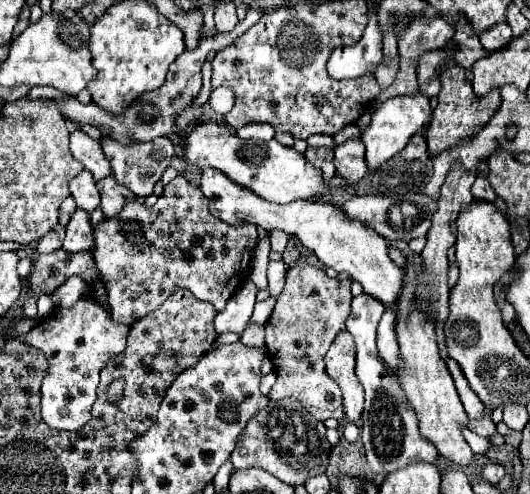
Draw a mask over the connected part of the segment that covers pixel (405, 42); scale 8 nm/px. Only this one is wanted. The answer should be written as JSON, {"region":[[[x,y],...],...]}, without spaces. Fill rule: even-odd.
{"region":[[[436,16],[432,19],[416,17],[410,23],[410,27],[406,27],[404,33],[400,33],[400,39],[398,39],[400,69],[396,73],[396,79],[382,93],[382,97],[372,103],[372,109],[376,109],[386,99],[418,91],[418,81],[416,81],[418,57],[424,51],[434,51],[434,49],[446,47],[446,43],[452,37],[454,37],[454,27],[448,25],[443,17]]]}

